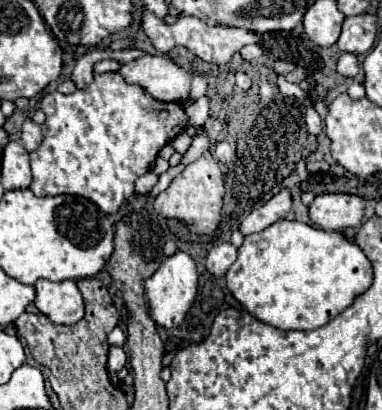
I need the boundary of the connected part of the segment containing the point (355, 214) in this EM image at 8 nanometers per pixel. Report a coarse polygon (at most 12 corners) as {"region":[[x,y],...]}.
{"region":[[321,193],[309,217],[325,231],[359,227],[363,199]]}

